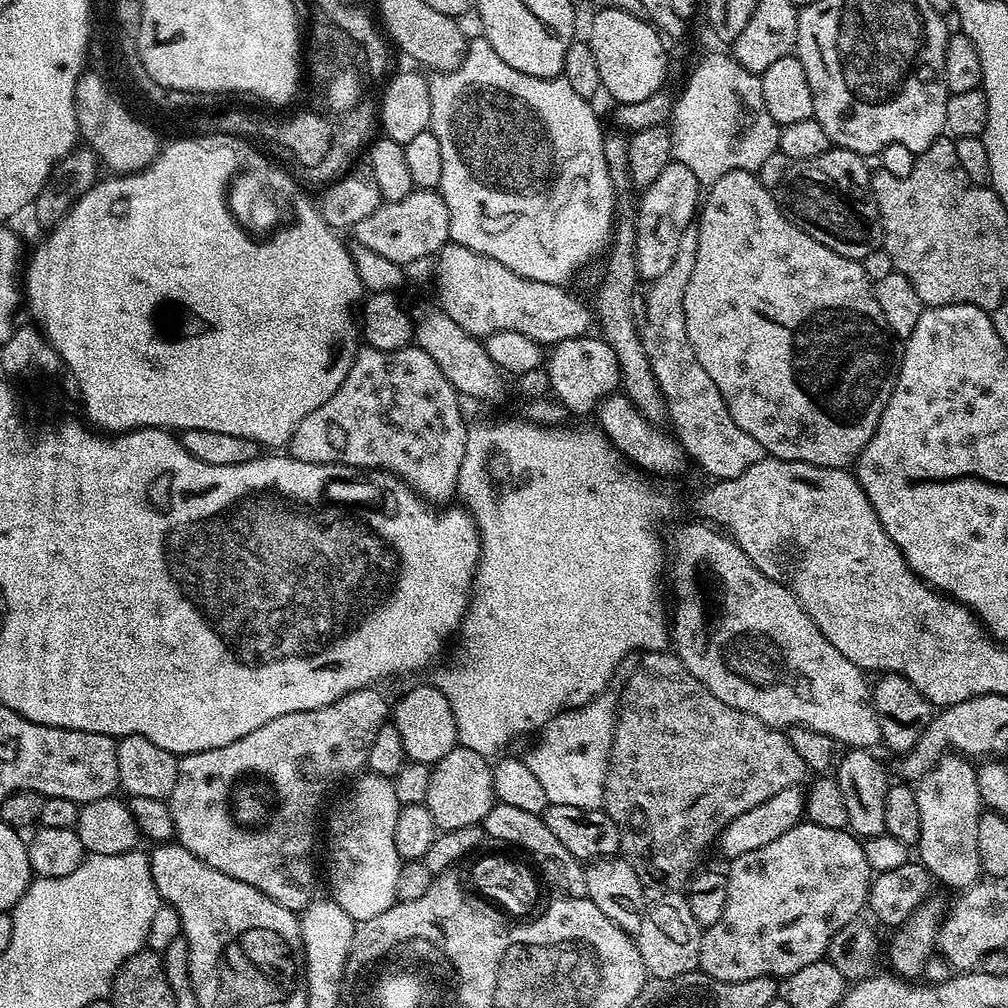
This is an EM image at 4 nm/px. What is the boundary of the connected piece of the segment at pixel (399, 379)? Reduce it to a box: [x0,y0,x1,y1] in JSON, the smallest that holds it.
[290,346,469,506]

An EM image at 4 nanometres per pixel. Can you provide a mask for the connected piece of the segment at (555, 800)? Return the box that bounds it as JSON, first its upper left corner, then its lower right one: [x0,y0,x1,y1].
[526,690,617,809]

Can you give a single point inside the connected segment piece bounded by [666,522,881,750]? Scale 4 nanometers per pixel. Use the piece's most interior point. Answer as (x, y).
(747, 639)

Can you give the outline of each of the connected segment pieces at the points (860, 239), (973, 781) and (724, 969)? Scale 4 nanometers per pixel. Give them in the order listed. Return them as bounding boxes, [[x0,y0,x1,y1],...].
[[775,146,882,262],[915,754,982,890],[699,822,874,982]]

